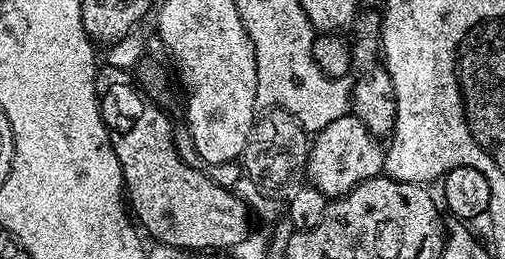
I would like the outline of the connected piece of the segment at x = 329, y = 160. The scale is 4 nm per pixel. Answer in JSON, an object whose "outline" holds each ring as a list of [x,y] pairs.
{"outline":[[[349,112],[345,116],[333,120],[333,124],[318,131],[310,139],[305,169],[306,181],[325,194],[328,199],[334,200],[343,194],[348,194],[357,184],[370,178],[380,177],[385,150],[382,145],[379,147],[379,142],[380,139],[372,134],[370,128],[360,118],[356,118],[354,113]]]}

